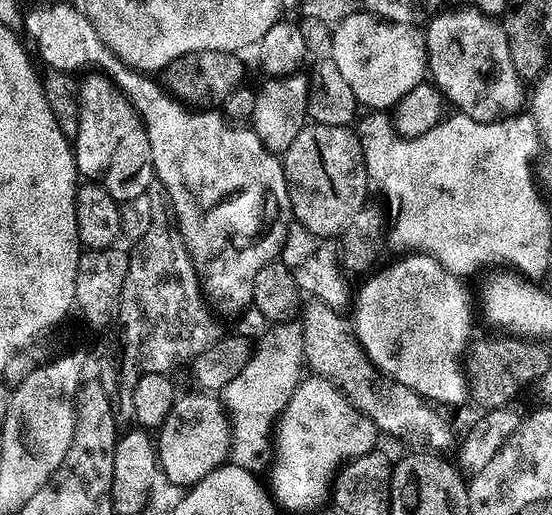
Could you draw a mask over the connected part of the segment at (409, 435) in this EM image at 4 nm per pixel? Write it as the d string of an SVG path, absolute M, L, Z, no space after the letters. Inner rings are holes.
M318 299L305 303L302 308L302 346L307 371L333 384L370 422L374 422L377 433L393 436L412 450L427 450L433 454L448 454L453 451L452 428L438 416L426 400L418 393L401 384L393 384L383 378L368 360L356 341L352 325L344 320L337 309Z

